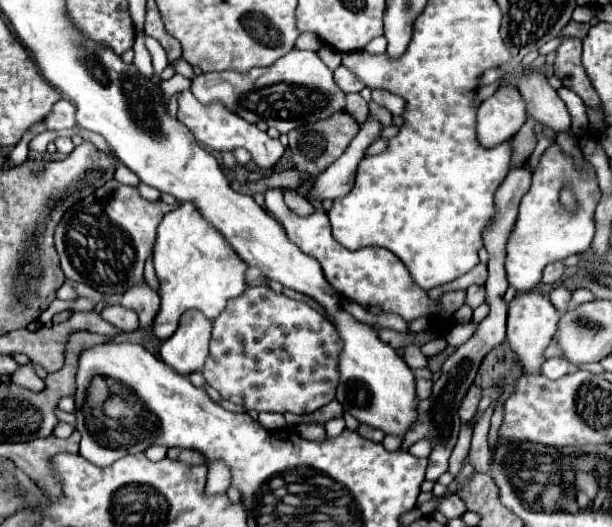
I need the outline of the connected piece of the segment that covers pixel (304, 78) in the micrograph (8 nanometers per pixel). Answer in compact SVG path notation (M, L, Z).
M293 49L285 57L263 69L255 67L247 73L221 71L197 75L191 83L191 93L203 105L219 101L245 121L265 121L279 133L289 133L303 123L327 119L335 111L345 109L345 93L335 85L333 71L319 59L315 51L299 49Z

